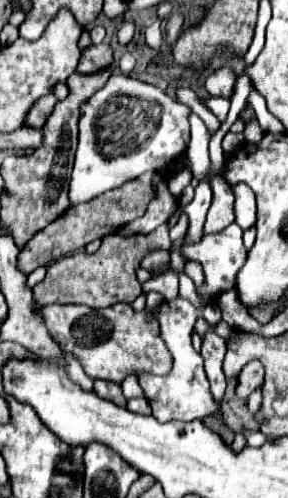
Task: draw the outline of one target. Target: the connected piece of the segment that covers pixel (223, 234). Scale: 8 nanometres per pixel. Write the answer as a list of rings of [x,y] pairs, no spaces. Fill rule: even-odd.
[[[236,223],[228,225],[228,227],[222,229],[220,233],[204,235],[200,243],[190,245],[190,247],[182,247],[180,251],[182,251],[184,259],[194,259],[194,261],[202,263],[204,275],[206,275],[206,285],[204,285],[202,289],[198,289],[198,293],[200,293],[206,301],[216,299],[216,295],[232,289],[238,271],[242,269],[242,265],[244,265],[244,261],[246,261],[246,247],[244,247],[244,243],[242,243],[242,229],[240,229]]]

